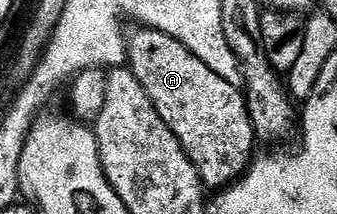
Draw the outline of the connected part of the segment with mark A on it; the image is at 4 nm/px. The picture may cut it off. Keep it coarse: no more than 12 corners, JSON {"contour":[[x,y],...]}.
{"contour":[[136,27],[127,68],[205,190],[258,145],[241,86]]}

